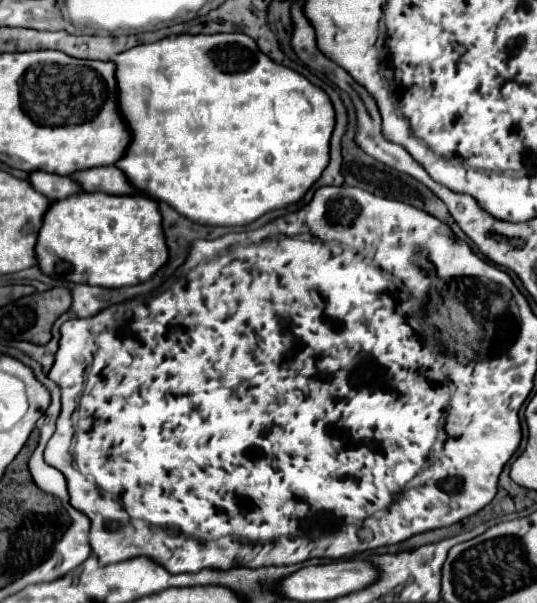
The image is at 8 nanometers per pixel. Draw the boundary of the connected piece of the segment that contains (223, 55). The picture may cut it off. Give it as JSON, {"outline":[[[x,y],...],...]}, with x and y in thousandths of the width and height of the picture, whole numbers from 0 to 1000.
{"outline":[[[447,53],[436,56],[335,56],[335,60],[313,60],[283,73],[257,73],[235,86],[223,86],[223,93],[209,96],[216,103],[216,129],[220,129],[220,146],[223,146],[223,182],[227,192],[246,219],[242,242],[235,255],[216,269],[216,275],[268,318],[272,325],[279,322],[291,332],[313,335],[320,345],[328,345],[335,355],[350,358],[354,365],[365,365],[369,371],[391,371],[391,375],[454,375],[473,368],[477,362],[492,358],[503,348],[533,345],[547,335],[559,335],[574,312],[596,295],[596,285],[611,272],[611,252],[615,252],[615,222],[622,216],[626,196],[622,196],[622,179],[615,172],[611,156],[574,136],[562,123],[514,106],[503,100],[477,70]]]}

